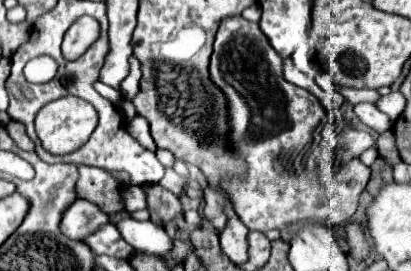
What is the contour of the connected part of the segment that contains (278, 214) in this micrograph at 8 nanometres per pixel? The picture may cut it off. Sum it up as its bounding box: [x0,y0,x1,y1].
[210,16,370,230]

